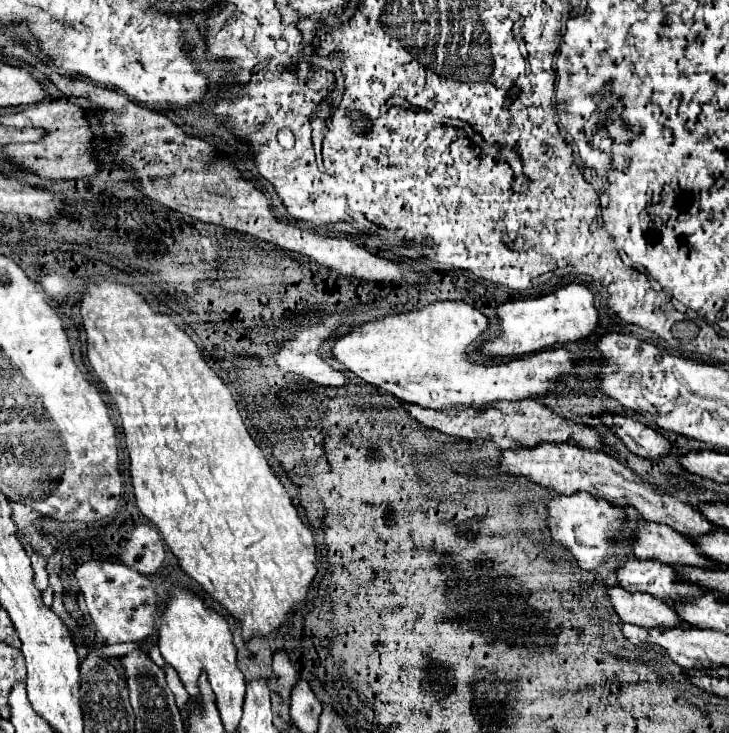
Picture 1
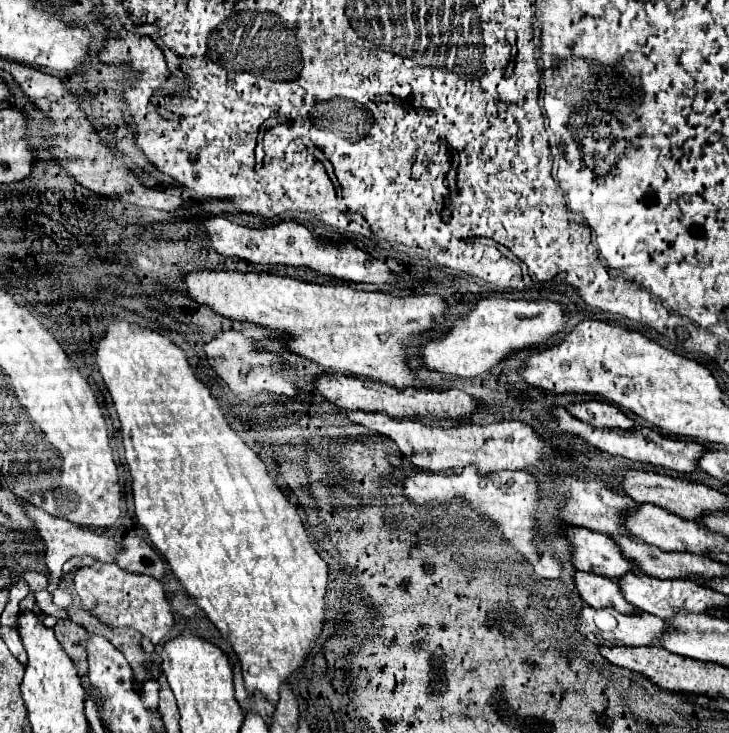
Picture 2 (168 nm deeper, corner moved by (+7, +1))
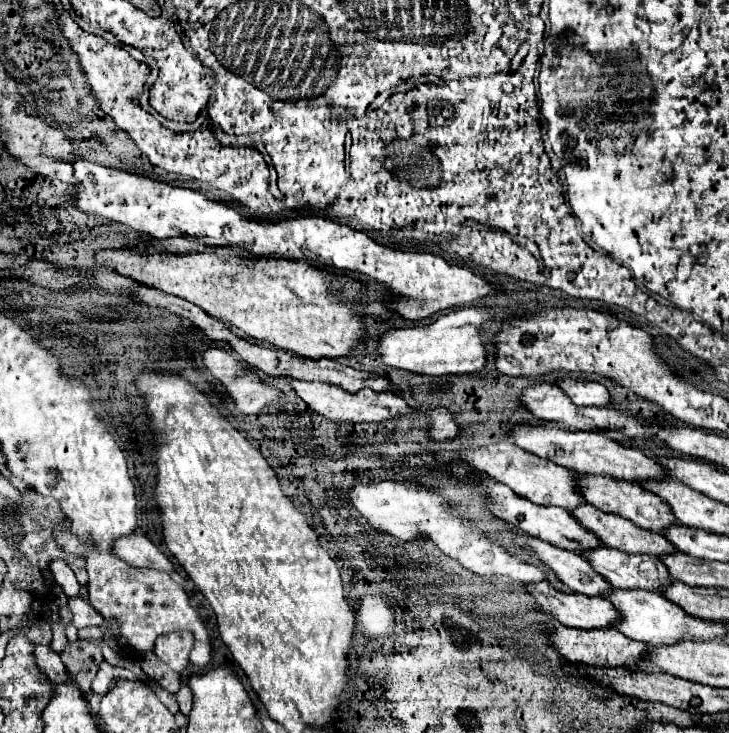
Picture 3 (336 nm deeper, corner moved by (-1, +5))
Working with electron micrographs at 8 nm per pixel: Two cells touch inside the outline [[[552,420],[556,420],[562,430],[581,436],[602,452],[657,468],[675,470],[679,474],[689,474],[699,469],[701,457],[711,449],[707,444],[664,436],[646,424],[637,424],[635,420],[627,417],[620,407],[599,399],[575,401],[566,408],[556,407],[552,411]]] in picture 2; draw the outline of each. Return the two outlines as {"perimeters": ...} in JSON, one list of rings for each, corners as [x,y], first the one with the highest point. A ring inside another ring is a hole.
{"perimeters":[[[[599,399],[575,401],[566,406],[572,416],[581,420],[593,428],[618,429],[618,431],[630,432],[638,424],[627,417],[620,407],[608,404]]],[[[556,407],[552,411],[552,420],[556,420],[558,427],[562,430],[581,436],[602,452],[621,456],[635,462],[642,462],[645,465],[650,464],[657,468],[675,470],[679,474],[689,474],[699,469],[701,457],[705,456],[705,453],[711,449],[711,446],[697,441],[664,436],[646,424],[638,424],[630,432],[618,431],[618,429],[593,428],[572,416],[564,407]]]]}

